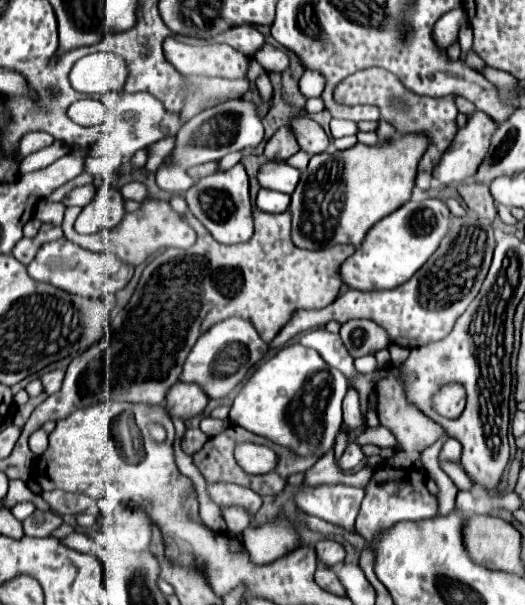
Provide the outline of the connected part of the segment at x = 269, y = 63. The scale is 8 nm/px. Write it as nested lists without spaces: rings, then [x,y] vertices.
[[[266,44],[260,52],[256,52],[256,60],[266,72],[284,72],[290,68],[290,58],[286,52]]]

